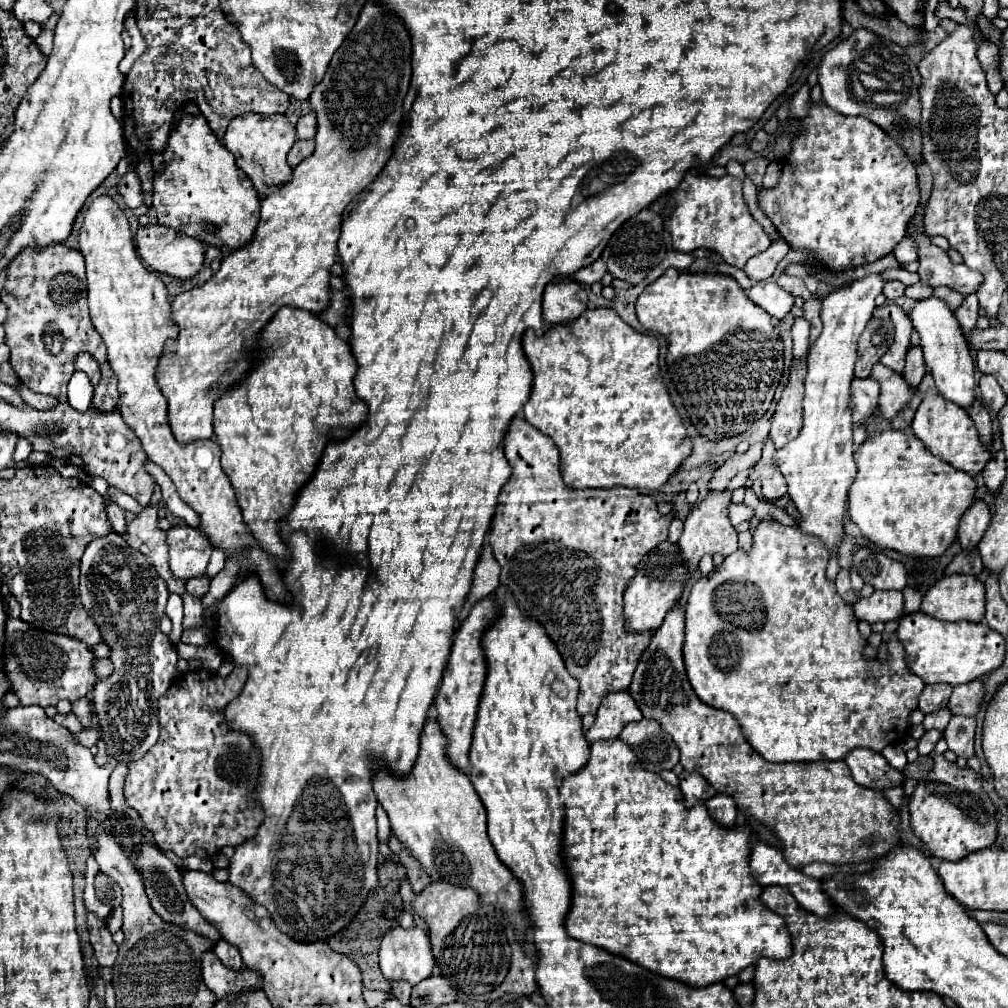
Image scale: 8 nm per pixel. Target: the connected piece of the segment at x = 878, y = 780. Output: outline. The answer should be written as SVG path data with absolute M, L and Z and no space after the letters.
M853 749L845 755L845 763L855 783L871 789L887 789L903 783L903 773L893 769L877 751Z

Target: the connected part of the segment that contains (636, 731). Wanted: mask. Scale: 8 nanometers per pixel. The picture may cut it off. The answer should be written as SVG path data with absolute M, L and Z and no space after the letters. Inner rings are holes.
M641 719L629 723L619 739L633 749L641 767L647 771L661 773L679 763L679 751L673 745L673 739L661 731L657 721Z

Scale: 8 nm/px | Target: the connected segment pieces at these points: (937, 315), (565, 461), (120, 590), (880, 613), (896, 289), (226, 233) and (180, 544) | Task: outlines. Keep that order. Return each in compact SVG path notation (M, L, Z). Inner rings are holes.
M927 297L917 301L917 305L909 313L913 327L919 331L921 349L925 353L925 363L929 365L935 385L939 393L951 403L969 411L975 403L975 365L967 347L967 341L961 333L961 327L953 315L953 311L937 297Z
M595 307L595 309L585 309L583 315L579 319L573 319L571 323L555 323L551 325L543 337L537 337L533 329L527 329L523 333L523 353L531 365L533 371L533 387L531 387L531 395L529 401L523 407L523 417L527 423L531 423L533 427L537 427L541 433L549 435L559 453L561 453L561 475L563 481L573 487L573 489L587 489L587 487L615 487L615 485L623 485L623 487L639 487L639 489L647 489L647 491L657 491L669 477L671 473L681 465L681 461L691 453L691 441L687 435L687 429L683 427L683 421L679 417L679 413L675 411L663 377L659 373L659 341L651 335L641 335L637 333L633 327L629 327L613 309L607 307Z
M109 533L89 543L81 557L79 595L95 625L99 623L103 643L111 647L109 661L113 663L113 673L93 687L95 719L101 727L107 755L119 763L131 763L157 743L157 699L165 695L177 677L177 651L159 629L169 591L141 551L131 549L123 535ZM113 561L125 563L117 565Z
M875 591L869 599L859 599L853 605L857 619L869 623L889 623L903 615L903 593L901 591Z
M891 279L891 281L887 281L887 283L885 283L883 295L885 295L889 301L895 301L897 297L901 297L901 295L903 295L903 291L905 291L905 285L903 285L901 281L897 281L897 279Z
M183 103L181 111L175 115L175 127L169 133L167 147L163 153L163 171L153 177L153 205L151 209L157 215L157 223L181 231L189 237L199 239L201 243L215 247L237 249L241 243L247 243L259 221L259 195L251 179L235 165L235 159L229 149L213 135L207 119L201 115L195 103Z
M173 525L167 531L169 569L173 577L189 581L205 575L205 567L211 557L209 537L189 525Z

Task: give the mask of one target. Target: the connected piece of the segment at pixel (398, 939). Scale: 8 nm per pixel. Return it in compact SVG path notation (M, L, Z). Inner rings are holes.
M395 927L385 933L379 949L379 969L389 983L407 981L417 985L431 975L433 965L431 943L423 927Z

